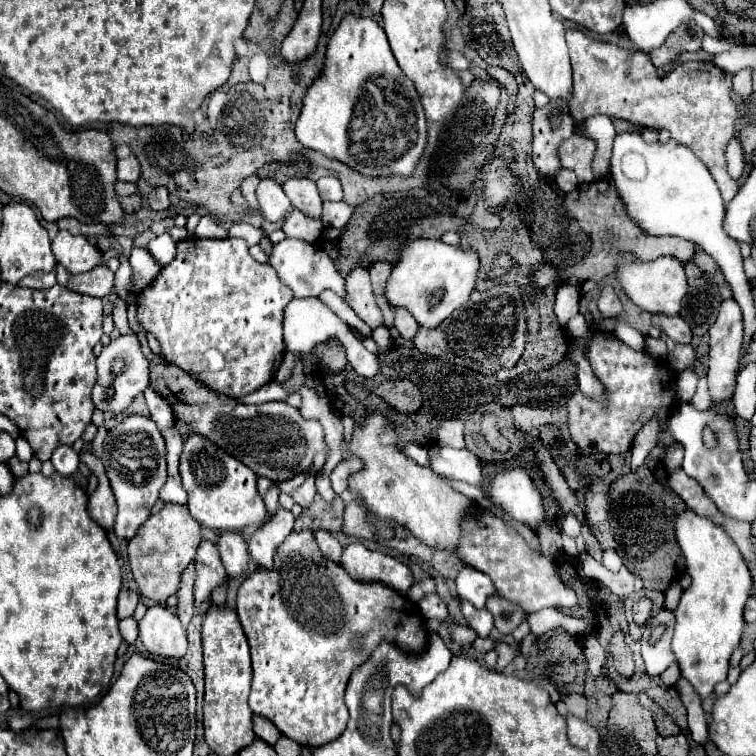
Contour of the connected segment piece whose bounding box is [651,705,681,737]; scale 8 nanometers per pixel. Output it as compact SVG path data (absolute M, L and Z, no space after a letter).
M657 705L651 707L653 709L653 721L655 721L655 727L659 731L659 735L663 737L669 737L669 735L677 735L681 729L677 727L677 723L673 721L671 715L667 715L663 709L659 709Z

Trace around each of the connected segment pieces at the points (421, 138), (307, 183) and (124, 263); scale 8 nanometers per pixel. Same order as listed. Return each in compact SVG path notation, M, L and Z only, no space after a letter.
M345 15L327 43L325 65L319 77L309 85L299 119L295 123L295 137L303 147L315 149L331 159L337 159L361 175L367 177L387 177L387 175L405 175L409 177L427 145L427 119L413 81L409 81L387 43L383 27L361 15Z
M307 177L289 179L289 181L285 181L283 189L295 209L299 209L301 213L305 213L311 219L321 219L323 201L319 197L317 185L311 179L307 179Z
M123 254L119 257L120 266L115 272L115 286L116 294L123 300L127 299L129 292L127 291L127 285L131 279L132 269L129 260Z

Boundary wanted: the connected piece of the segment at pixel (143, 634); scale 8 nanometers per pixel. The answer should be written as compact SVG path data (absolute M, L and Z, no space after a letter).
M165 605L149 607L139 621L139 639L151 655L181 659L187 651L187 635L179 617Z

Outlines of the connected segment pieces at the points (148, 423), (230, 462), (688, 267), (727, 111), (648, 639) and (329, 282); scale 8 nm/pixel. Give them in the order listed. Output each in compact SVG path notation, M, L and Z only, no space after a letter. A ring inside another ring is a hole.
M129 415L127 419L123 419L115 429L109 431L109 441L111 441L111 453L103 451L101 459L107 465L107 477L111 481L111 489L113 495L117 499L119 505L119 513L115 519L115 535L119 539L133 539L139 531L139 527L149 519L151 515L151 507L157 503L159 499L159 489L165 485L167 481L167 459L165 459L165 439L161 435L161 431L157 429L155 421L149 417L141 417L141 415ZM147 463L153 465L153 469L147 467Z
M191 433L185 439L179 471L183 487L189 493L187 507L191 515L207 529L223 533L241 531L243 527L259 527L265 523L267 509L257 493L257 475L247 465L221 451L207 437Z
M693 261L685 263L685 273L689 279L689 293L685 297L681 317L689 323L693 335L707 335L723 299L717 285L711 283Z
M575 29L567 31L567 47L573 67L569 113L577 123L593 115L607 115L643 127L669 129L673 139L689 145L707 165L719 185L723 201L729 203L735 197L737 181L727 173L725 149L735 137L735 121L743 117L745 105L737 103L731 95L731 73L717 69L713 63L689 61L659 79L655 65L643 51L629 51L615 43L597 41Z
M663 609L645 623L643 637L641 637L641 655L649 675L661 675L673 661L671 651L671 635L675 627L673 611Z
M287 237L281 243L273 245L269 265L277 271L281 281L285 281L289 285L289 289L295 293L295 297L319 297L321 291L325 291L325 289L335 291L339 297L345 295L345 289L343 289L345 279L337 273L333 259L319 245L307 243L303 239Z

